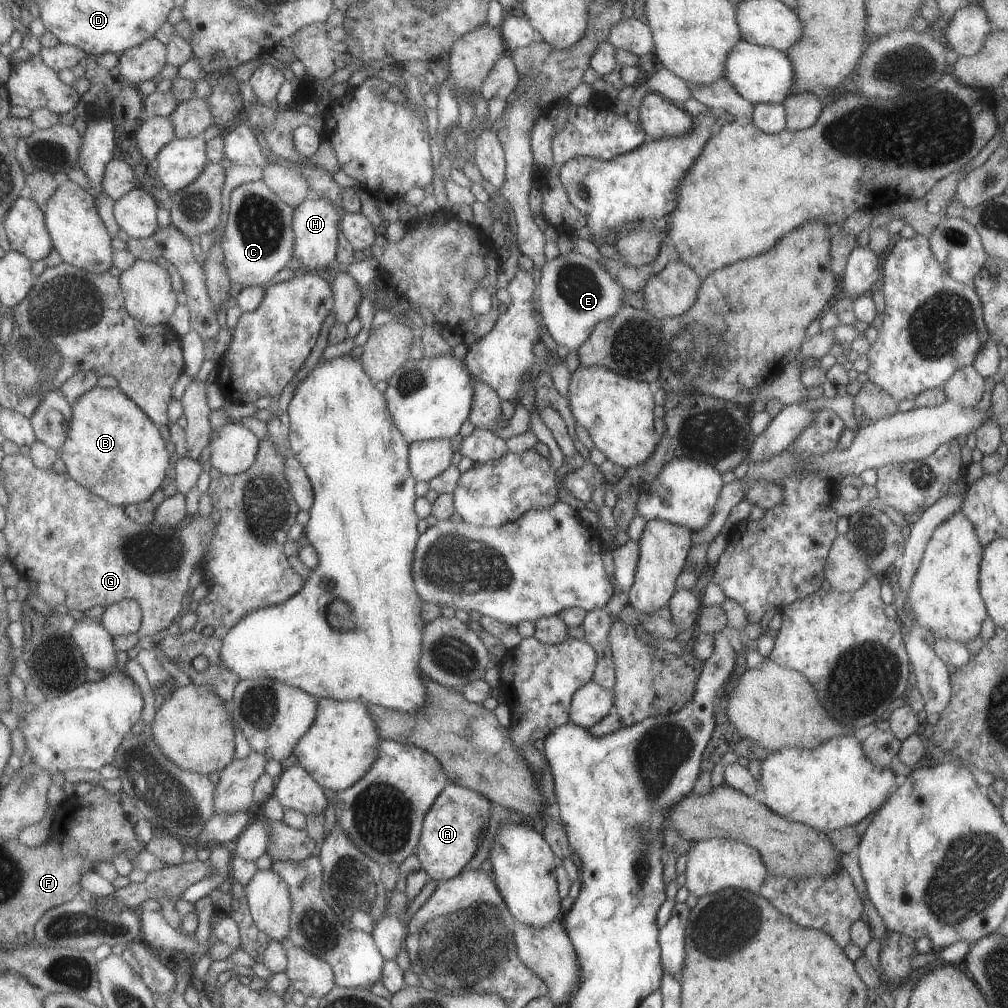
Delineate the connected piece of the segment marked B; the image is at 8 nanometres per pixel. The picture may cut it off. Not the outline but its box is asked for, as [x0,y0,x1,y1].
[61,386,176,506]

